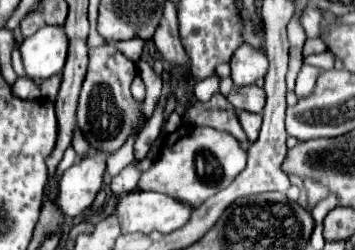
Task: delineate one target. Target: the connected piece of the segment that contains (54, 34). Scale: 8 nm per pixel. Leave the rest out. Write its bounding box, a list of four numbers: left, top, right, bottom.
[20,25,68,81]

